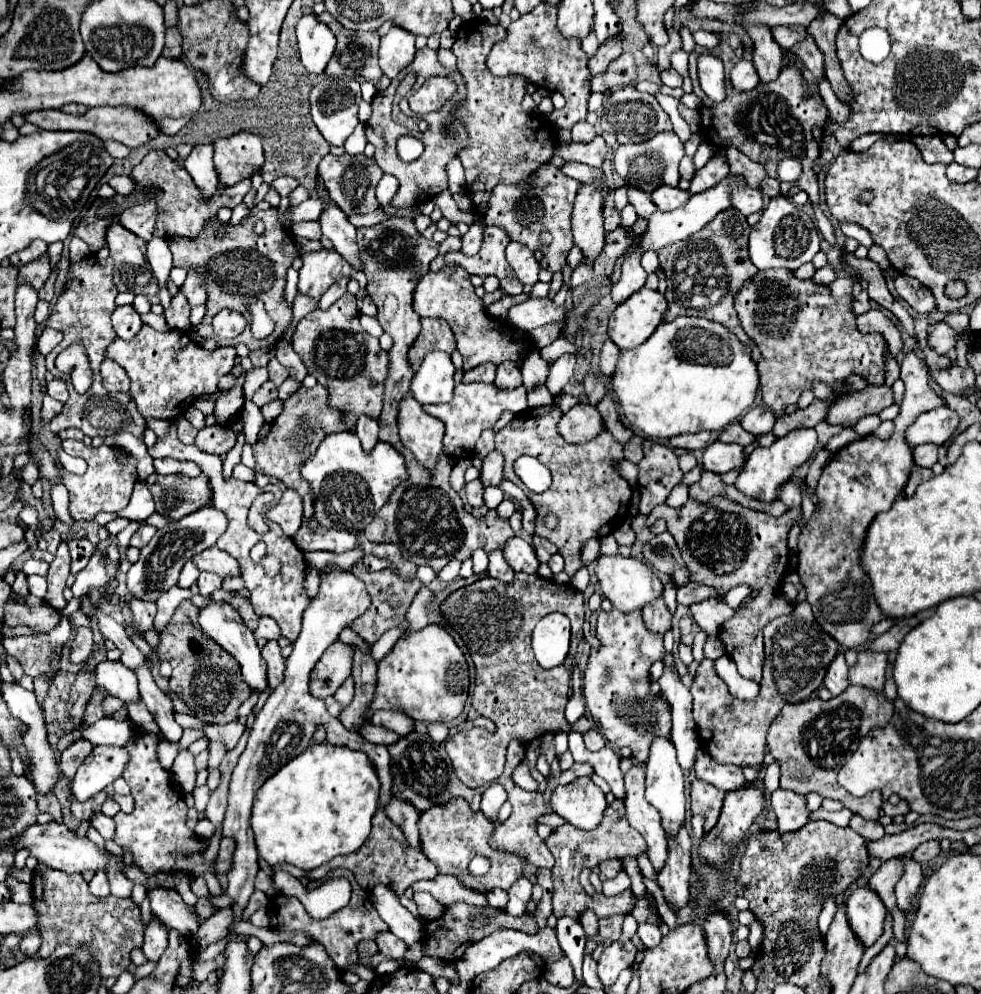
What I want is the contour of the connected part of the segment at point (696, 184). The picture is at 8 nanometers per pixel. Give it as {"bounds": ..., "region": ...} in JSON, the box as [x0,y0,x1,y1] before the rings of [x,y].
{"bounds":[689,150,727,194],"region":[[[717,150],[715,156],[701,168],[695,172],[689,192],[697,194],[703,192],[711,186],[715,186],[719,180],[723,180],[727,176],[727,160],[725,160],[725,150]]]}

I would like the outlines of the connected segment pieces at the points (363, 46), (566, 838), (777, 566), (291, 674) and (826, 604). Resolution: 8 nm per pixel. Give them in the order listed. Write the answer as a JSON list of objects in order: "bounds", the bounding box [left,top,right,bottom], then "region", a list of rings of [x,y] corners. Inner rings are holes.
[{"bounds":[317,12,383,80],"region":[[[329,12],[317,16],[325,22],[333,34],[337,36],[337,48],[327,64],[327,76],[361,76],[365,80],[379,80],[383,72],[377,64],[377,50],[379,50],[379,32],[355,32],[347,30],[335,22]]]},{"bounds":[545,798,647,918],"region":[[[615,798],[607,806],[605,816],[595,830],[583,832],[571,824],[563,824],[557,828],[557,832],[553,832],[547,838],[545,844],[551,850],[551,854],[555,856],[555,866],[551,868],[551,874],[553,874],[553,914],[557,918],[563,918],[563,916],[581,918],[581,914],[585,910],[593,910],[597,914],[597,918],[611,918],[615,914],[631,914],[631,910],[635,908],[635,902],[637,902],[637,898],[631,890],[625,890],[611,898],[605,898],[603,894],[589,896],[583,890],[583,886],[579,884],[579,872],[585,866],[599,864],[603,860],[621,860],[623,862],[627,858],[639,858],[641,854],[647,854],[645,838],[635,828],[631,828],[625,818],[623,800]]]},{"bounds":[647,496,799,682],"region":[[[715,496],[707,504],[687,500],[687,504],[681,508],[661,504],[647,516],[647,526],[649,520],[655,518],[667,520],[667,530],[683,550],[683,560],[691,570],[693,582],[715,586],[719,590],[729,590],[737,584],[749,584],[753,590],[759,590],[757,598],[747,608],[741,608],[719,630],[719,638],[723,640],[731,660],[737,664],[739,674],[755,682],[761,682],[765,624],[793,612],[793,606],[781,596],[779,588],[789,572],[787,534],[797,516],[799,508],[791,508],[777,518],[767,512],[743,508],[727,496]]]},{"bounds":[221,570,371,922],"region":[[[331,570],[331,574],[321,574],[321,588],[315,600],[311,600],[309,608],[303,614],[303,628],[299,638],[295,640],[295,648],[291,656],[287,658],[287,670],[285,680],[281,686],[277,686],[261,712],[257,714],[257,720],[251,728],[247,748],[241,754],[231,786],[229,786],[229,806],[223,820],[223,832],[221,836],[229,836],[235,840],[235,854],[233,864],[227,874],[229,886],[225,890],[227,896],[233,900],[233,922],[243,920],[243,910],[249,902],[249,896],[253,894],[255,886],[255,874],[259,870],[259,856],[255,850],[253,830],[251,830],[251,806],[257,788],[273,776],[283,764],[287,764],[291,758],[299,756],[303,752],[303,740],[311,738],[317,724],[323,724],[329,736],[329,742],[333,746],[341,746],[341,728],[343,724],[327,714],[327,708],[323,700],[317,700],[309,694],[309,674],[315,666],[315,662],[321,658],[321,654],[339,638],[339,632],[349,626],[355,618],[359,618],[371,604],[371,598],[359,578],[353,574],[339,574],[339,570]],[[309,734],[309,736],[307,736]]]},{"bounds":[797,352,943,648],"region":[[[909,352],[901,362],[901,380],[905,382],[905,396],[901,402],[901,412],[895,418],[893,436],[887,440],[881,440],[881,438],[869,434],[869,436],[855,440],[855,442],[847,444],[845,448],[837,450],[831,456],[831,460],[827,462],[827,466],[823,468],[823,474],[815,486],[815,496],[819,500],[817,508],[815,508],[813,516],[809,518],[809,522],[805,526],[801,526],[799,544],[797,544],[797,548],[799,548],[797,574],[805,586],[807,602],[813,608],[815,620],[831,638],[835,638],[839,642],[841,648],[859,648],[861,644],[865,644],[869,640],[871,626],[883,618],[879,606],[875,606],[875,600],[871,596],[871,584],[867,582],[867,576],[863,574],[857,556],[859,556],[859,546],[863,542],[863,534],[865,534],[867,526],[871,524],[871,520],[875,518],[875,514],[889,510],[891,504],[895,502],[895,498],[899,496],[899,492],[903,490],[903,486],[907,484],[909,470],[913,466],[913,458],[911,458],[911,448],[907,446],[907,442],[903,438],[905,428],[921,412],[943,406],[943,400],[931,390],[927,378],[929,378],[929,368],[927,368],[925,360],[917,352]]]}]

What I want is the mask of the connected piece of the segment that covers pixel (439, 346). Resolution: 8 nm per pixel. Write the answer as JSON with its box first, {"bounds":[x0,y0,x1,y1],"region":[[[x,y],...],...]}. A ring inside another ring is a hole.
{"bounds":[409,318,457,370],"region":[[[423,318],[421,320],[423,328],[421,328],[421,334],[419,338],[415,340],[415,344],[411,346],[411,354],[409,354],[409,362],[413,366],[413,370],[419,370],[423,358],[429,354],[429,352],[435,352],[435,350],[441,350],[441,352],[447,352],[447,354],[453,354],[457,348],[455,348],[455,338],[453,338],[453,332],[449,328],[449,324],[445,320],[433,320],[433,318]]]}

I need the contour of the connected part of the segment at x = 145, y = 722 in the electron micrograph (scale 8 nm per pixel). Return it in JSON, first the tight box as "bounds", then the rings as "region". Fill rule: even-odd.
{"bounds":[126,698,157,732],"region":[[[139,698],[137,702],[129,702],[126,705],[127,712],[129,712],[129,718],[137,724],[137,726],[143,726],[145,730],[151,730],[151,732],[157,732],[157,726],[153,722],[153,716],[151,712],[147,710],[147,706],[143,706],[143,700]]]}

